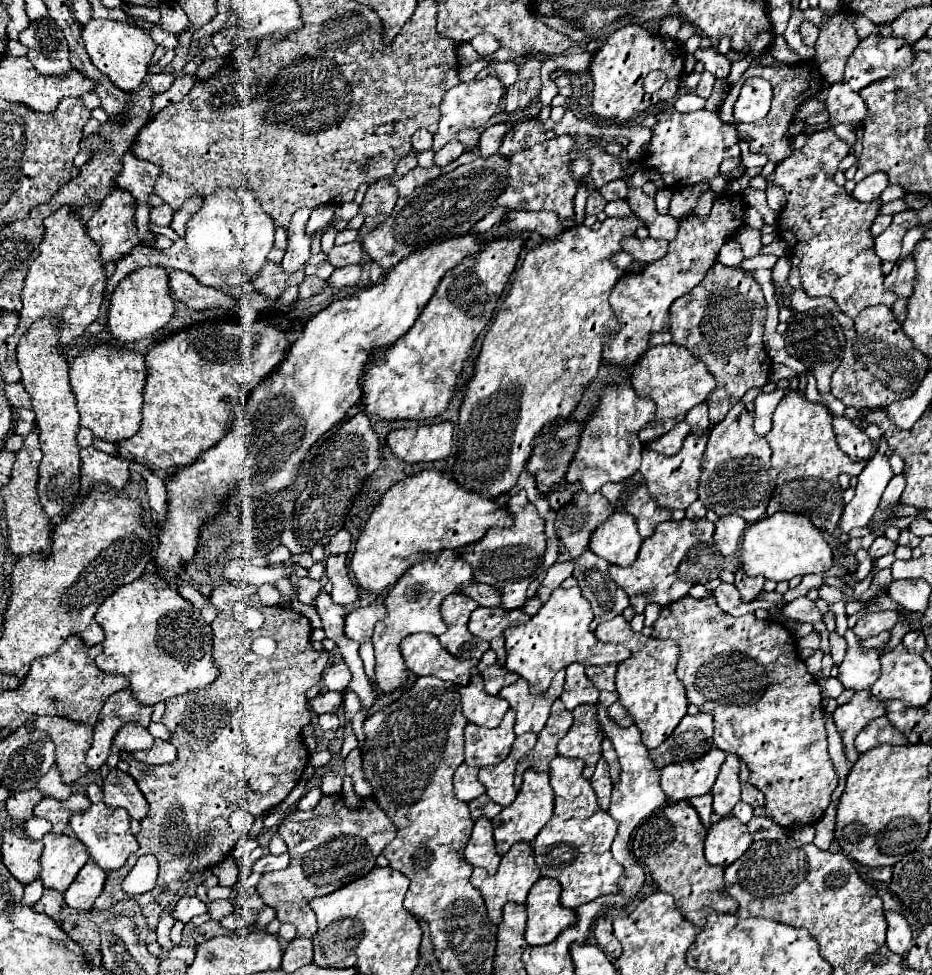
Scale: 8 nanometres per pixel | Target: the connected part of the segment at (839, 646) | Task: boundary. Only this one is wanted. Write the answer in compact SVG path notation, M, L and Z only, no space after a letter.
M831 633L829 641L831 641L831 655L833 655L833 661L835 661L835 663L841 663L843 657L845 657L845 649L847 649L845 639L843 639L841 635L837 635L837 633Z

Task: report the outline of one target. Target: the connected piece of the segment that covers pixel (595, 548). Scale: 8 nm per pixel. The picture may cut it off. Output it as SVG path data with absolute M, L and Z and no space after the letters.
M615 513L593 531L589 549L613 565L627 567L637 559L641 543L635 517Z

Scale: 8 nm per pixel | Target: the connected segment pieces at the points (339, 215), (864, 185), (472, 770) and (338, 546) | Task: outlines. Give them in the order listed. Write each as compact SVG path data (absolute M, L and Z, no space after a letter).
M351 201L351 203L341 203L341 205L337 205L337 207L335 207L335 215L333 215L333 219L331 219L329 227L333 227L333 225L335 225L337 221L341 221L341 219L345 219L345 221L353 219L353 217L357 215L357 211L359 211L359 205L357 205L355 201Z
M873 173L857 183L853 197L857 201L875 201L887 189L887 185L889 185L889 179L885 177L885 173Z
M459 765L453 777L453 785L455 785L455 797L459 801L469 803L471 799L479 797L485 793L485 785L477 779L479 769L477 767L469 767L469 765Z
M341 529L331 541L329 541L329 553L349 553L351 549L351 533L347 529Z

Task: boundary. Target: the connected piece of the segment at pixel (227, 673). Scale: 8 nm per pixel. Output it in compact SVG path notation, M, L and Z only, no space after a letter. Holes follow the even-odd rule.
M233 583L215 587L215 589L213 589L213 595L211 595L211 603L213 603L213 605L217 607L217 611L219 611L217 619L211 623L211 627L213 627L213 649L217 651L215 663L219 665L219 677L217 677L211 685L207 685L205 689L195 689L193 693L183 693L181 697L173 697L173 699L165 701L167 709L165 709L161 722L166 727L169 727L169 731L171 731L171 739L169 739L169 741L177 747L177 761L175 761L175 763L171 763L171 765L141 765L131 753L123 753L123 759L131 763L129 775L135 777L135 781L137 781L141 793L145 795L145 799L147 799L147 803L149 803L149 813L147 813L145 819L141 819L141 833L137 835L137 843L139 843L137 853L133 853L121 869L107 873L105 889L103 889L103 893L97 897L95 907L93 907L93 911L103 911L103 909L115 905L115 903L121 901L121 899L129 899L131 895L127 895L127 893L121 889L123 879L127 877L127 873L133 869L135 861L137 861L141 855L155 855L157 861L159 861L159 879L157 879L155 889L149 891L149 893L143 893L143 895L135 895L135 897L133 897L133 899L141 905L149 929L155 929L155 927L157 927L157 919L159 919L159 915L161 915L163 911L171 911L171 909L175 907L175 901L179 899L179 893L181 893L183 885L193 877L195 871L209 869L209 867L217 865L219 861L223 861L223 859L233 851L233 843L235 843L235 841L239 841L239 839L257 839L257 835L259 835L259 831L261 831L261 827L263 827L263 813L269 811L271 807L279 805L279 803L291 793L291 789L297 785L297 781L301 779L301 775L303 775L303 771L305 771L305 767L307 767L307 761L309 761L309 751L307 751L307 747L305 747L305 743L303 743L303 737L301 737L303 725L307 725L307 723L311 721L311 711L309 711L307 695L305 695L305 693L307 693L309 687L313 687L313 685L319 683L319 679L321 679L321 675L323 675L323 669L325 669L325 665L327 665L327 659L329 659L329 653L327 653L327 651L315 651L315 649L311 647L311 623L309 623L307 617L303 617L301 613L297 613L297 611L293 611L293 609L287 609L287 607L265 607L265 605L259 603L259 597L257 597L257 595L249 595L249 597L247 597L247 589L237 589ZM227 787L245 787L245 791L247 791L245 809L255 815L255 825L251 827L249 833L237 833L237 831L233 831L231 825L229 825L229 817L233 815L235 805L229 803L229 801L225 801L225 799L221 799L221 793L223 793Z

